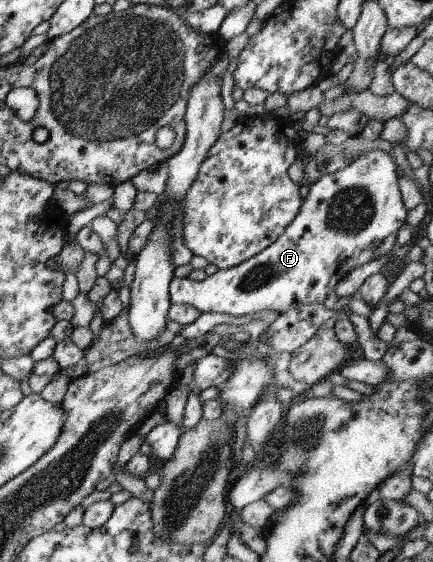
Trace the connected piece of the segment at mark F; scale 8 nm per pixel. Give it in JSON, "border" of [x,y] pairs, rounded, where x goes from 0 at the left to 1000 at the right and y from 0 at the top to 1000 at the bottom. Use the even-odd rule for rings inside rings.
{"border":[[[866,265],[831,274],[794,301],[737,315],[711,333],[709,349],[677,395],[633,432],[547,473],[501,480],[464,502],[400,493],[388,505],[393,541],[430,541],[462,557],[503,555],[538,564],[580,560],[594,553],[658,555],[695,541],[746,541],[776,505],[815,479],[880,452],[901,454],[917,440],[917,411],[935,395],[940,374],[928,361],[917,297],[905,285],[894,272]]]}

